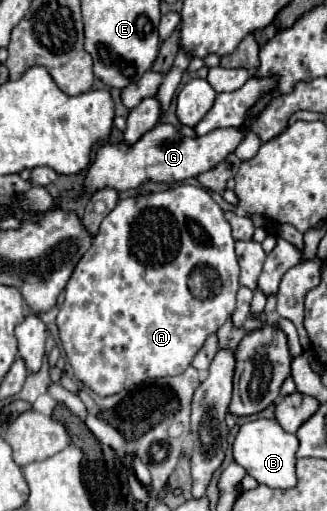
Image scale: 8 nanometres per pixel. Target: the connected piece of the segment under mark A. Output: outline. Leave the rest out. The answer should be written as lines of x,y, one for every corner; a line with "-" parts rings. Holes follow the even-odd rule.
172,185
170,189
162,191
162,193
150,193
150,195
140,195
140,197
130,197
124,201
118,201
118,205
114,207
112,213
108,213
100,225
98,235
94,237
92,247
86,251
86,255
80,259
80,263
76,265
74,273
68,281
68,293
64,299
64,305
58,311
56,317
56,325
60,331
60,341
62,341
62,349
68,357
68,363
74,369
74,375
78,381
82,381
88,389
92,389
96,395
100,397
108,397
114,393
120,393
122,389
128,389
130,385
138,385
146,379
156,379
156,377
168,377
168,375
180,375
194,359
194,355
198,353
198,349
202,347
204,339
212,333
216,333
226,319
234,313
234,305
236,305
236,291
238,291
238,257
234,253
234,237
230,233
230,223
224,219
224,211
218,207
218,203
208,195
206,189
202,187
194,187
194,185
-
198,265
206,265
210,269
216,271
218,275
218,285
214,281
214,285
206,285
206,301
196,299
190,289
188,289
188,277
192,273
194,267

